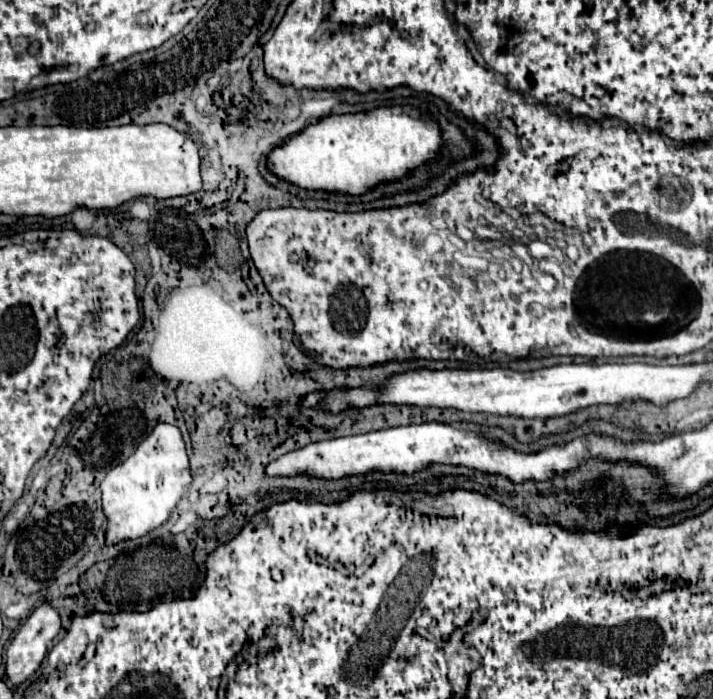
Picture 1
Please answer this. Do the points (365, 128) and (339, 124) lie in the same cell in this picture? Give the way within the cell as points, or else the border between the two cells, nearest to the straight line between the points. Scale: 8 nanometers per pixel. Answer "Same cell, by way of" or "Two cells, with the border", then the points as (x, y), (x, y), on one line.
Same cell, by way of (353, 122)

